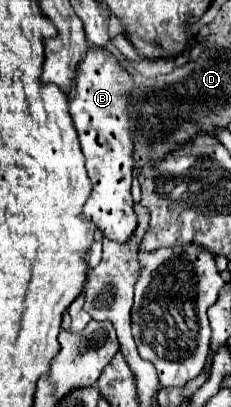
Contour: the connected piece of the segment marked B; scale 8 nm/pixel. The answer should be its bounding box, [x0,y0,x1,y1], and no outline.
[70,47,136,241]

